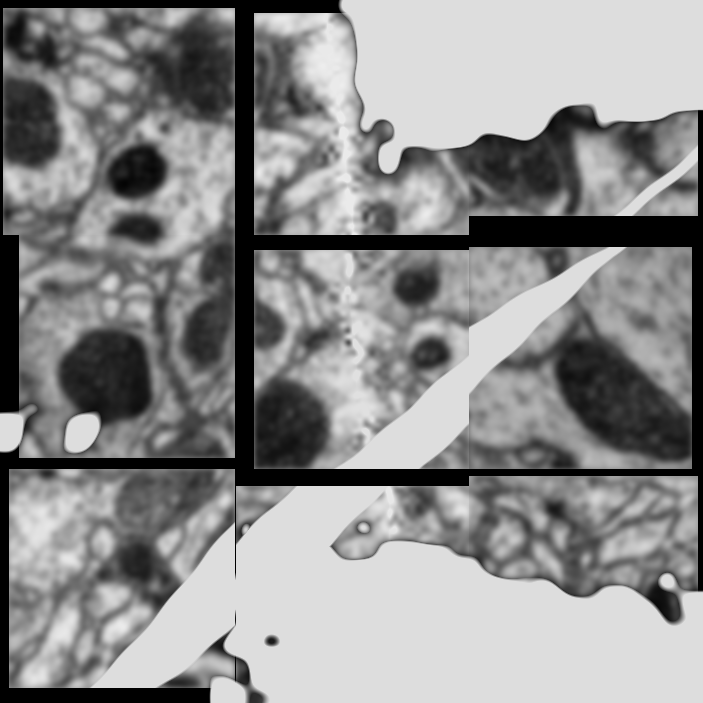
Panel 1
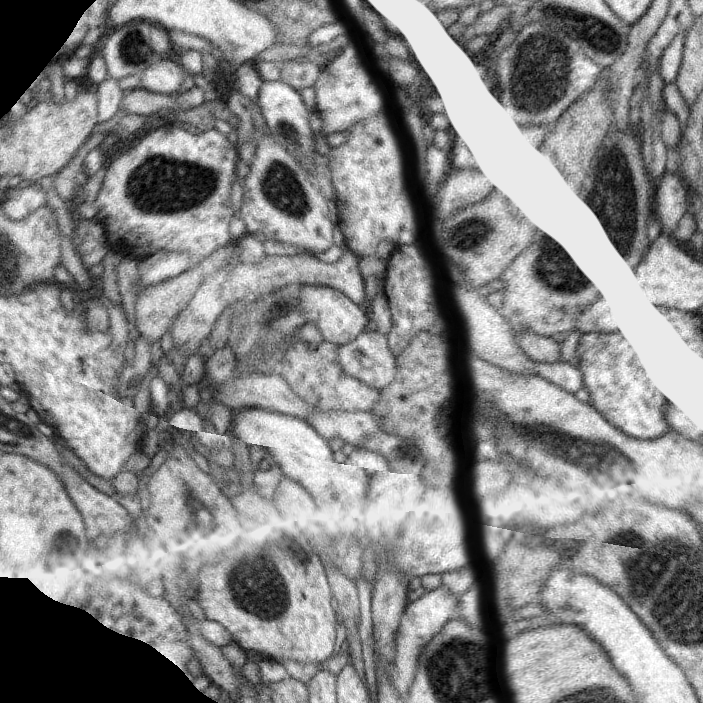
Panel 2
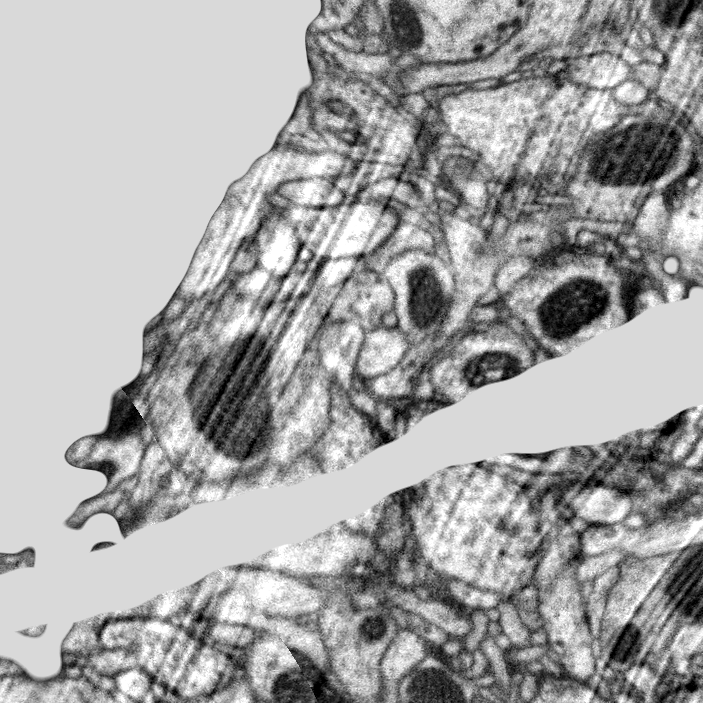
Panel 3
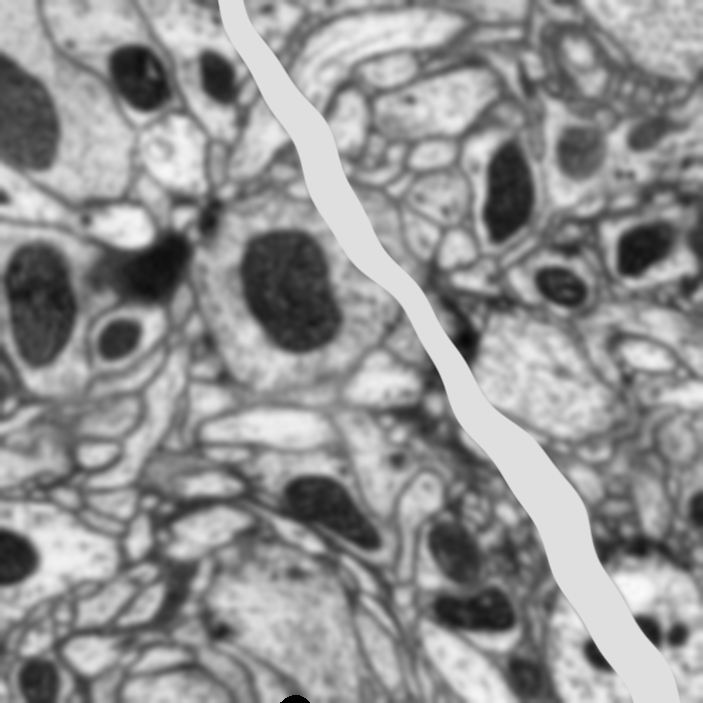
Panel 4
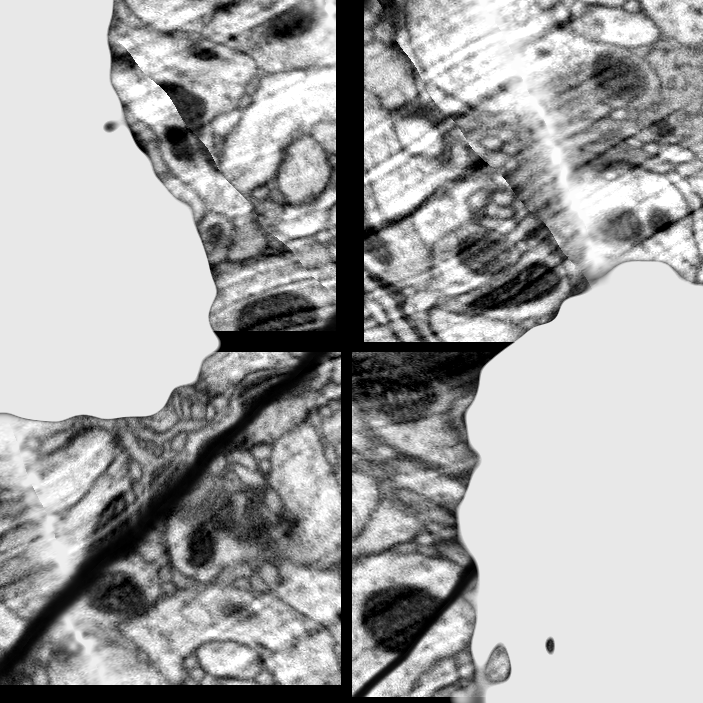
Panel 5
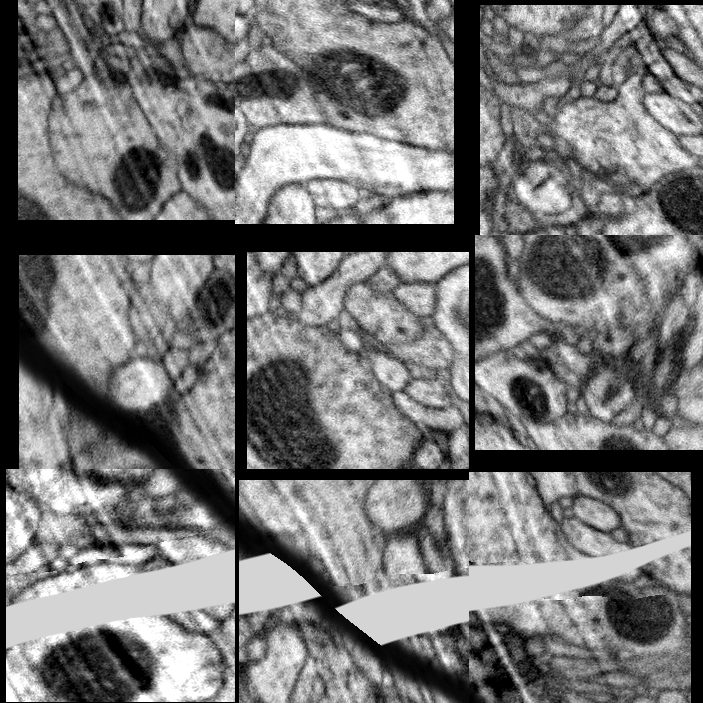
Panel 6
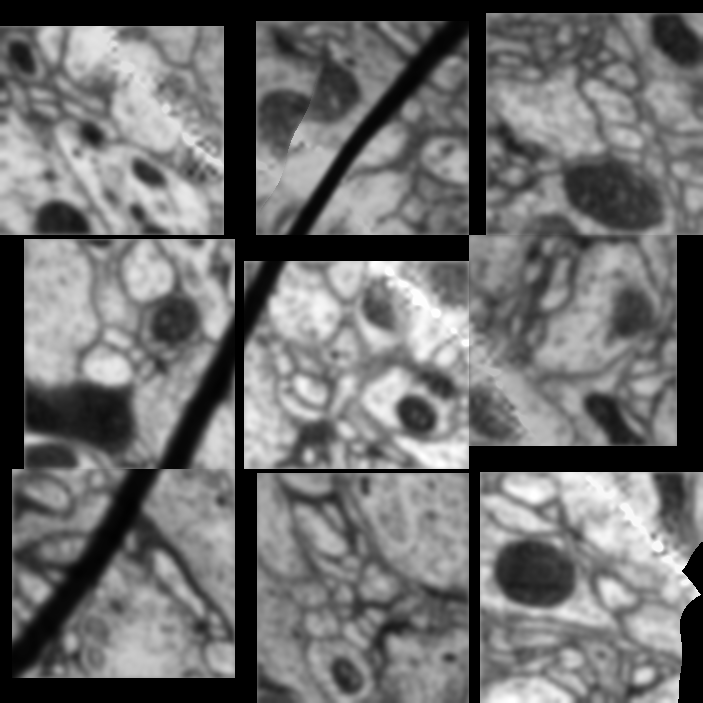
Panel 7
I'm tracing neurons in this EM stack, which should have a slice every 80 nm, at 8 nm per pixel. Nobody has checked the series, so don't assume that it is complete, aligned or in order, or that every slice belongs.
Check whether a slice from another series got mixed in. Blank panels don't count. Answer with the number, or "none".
1

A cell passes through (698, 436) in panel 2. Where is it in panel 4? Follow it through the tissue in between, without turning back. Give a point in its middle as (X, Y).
(160, 397)

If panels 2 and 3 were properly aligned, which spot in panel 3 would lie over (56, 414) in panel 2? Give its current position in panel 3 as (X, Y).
(518, 95)

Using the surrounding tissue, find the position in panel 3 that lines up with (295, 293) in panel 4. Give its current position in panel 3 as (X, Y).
(236, 405)

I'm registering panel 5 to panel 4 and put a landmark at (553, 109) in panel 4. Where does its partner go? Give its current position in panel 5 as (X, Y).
(141, 461)

